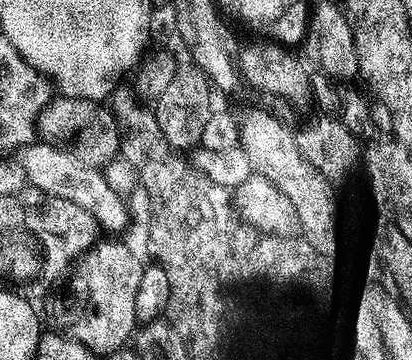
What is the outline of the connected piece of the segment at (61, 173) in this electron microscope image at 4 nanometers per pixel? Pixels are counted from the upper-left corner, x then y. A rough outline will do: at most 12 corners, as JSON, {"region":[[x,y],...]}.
{"region":[[35,143],[20,168],[33,188],[74,203],[110,235],[129,223],[97,168]]}

